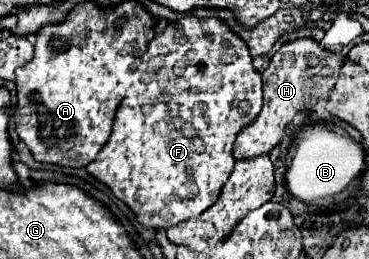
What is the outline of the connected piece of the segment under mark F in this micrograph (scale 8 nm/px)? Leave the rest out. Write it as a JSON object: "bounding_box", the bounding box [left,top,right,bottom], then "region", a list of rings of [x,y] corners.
{"bounding_box":[87,16,263,232],"region":[[[185,16],[169,24],[163,34],[149,42],[141,61],[147,78],[135,84],[119,104],[113,132],[97,158],[87,166],[87,172],[109,186],[145,228],[157,232],[179,222],[197,220],[213,206],[233,170],[233,142],[239,130],[249,126],[261,112],[263,82],[261,74],[251,64],[253,58],[245,42],[219,18],[199,20],[195,16]]]}

